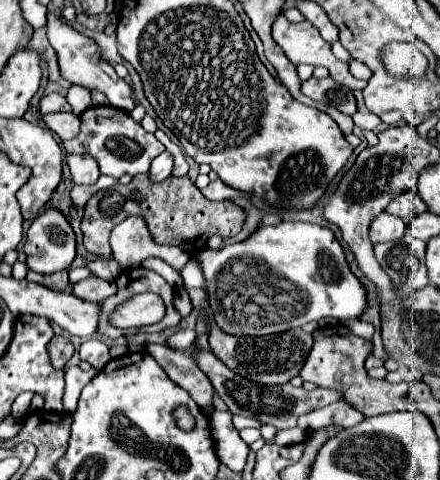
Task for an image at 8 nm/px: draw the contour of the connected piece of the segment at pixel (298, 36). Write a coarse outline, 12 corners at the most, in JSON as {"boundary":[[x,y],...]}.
{"boundary":[[285,16],[273,24],[273,40],[297,64],[325,66],[335,82],[363,90],[331,44],[307,20]]}

